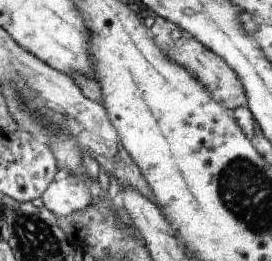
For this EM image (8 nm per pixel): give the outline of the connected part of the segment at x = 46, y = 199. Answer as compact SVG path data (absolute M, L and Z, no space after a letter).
M60 168L44 195L42 203L46 209L59 216L69 216L84 211L92 201L93 195L80 174L71 174Z

